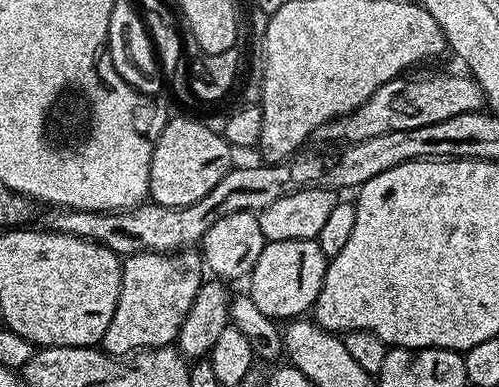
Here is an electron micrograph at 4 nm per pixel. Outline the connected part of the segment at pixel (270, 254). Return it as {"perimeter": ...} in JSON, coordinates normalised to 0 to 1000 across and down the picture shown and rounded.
{"perimeter":[[[635,618],[535,623],[497,713],[499,767],[513,798],[521,798],[521,809],[545,827],[579,829],[611,817],[637,775],[637,760],[649,736],[655,677]]]}

